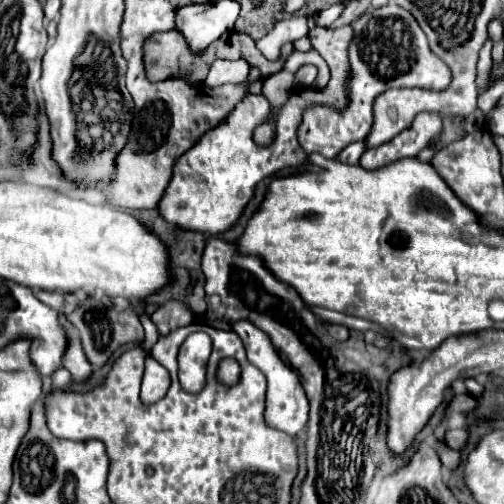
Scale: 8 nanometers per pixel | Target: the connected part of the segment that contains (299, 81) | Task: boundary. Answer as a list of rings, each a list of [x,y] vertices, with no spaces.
[[[304,65],[304,67],[300,67],[298,73],[296,73],[296,85],[304,85],[304,87],[314,85],[316,73],[318,73],[318,69],[316,69],[314,65]]]

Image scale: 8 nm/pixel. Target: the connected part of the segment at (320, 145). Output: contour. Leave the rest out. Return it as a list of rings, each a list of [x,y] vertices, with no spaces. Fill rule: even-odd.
[[[386,5],[380,9],[374,9],[370,13],[364,13],[356,23],[354,23],[354,41],[350,43],[350,63],[352,63],[352,77],[350,77],[350,105],[338,113],[326,107],[312,107],[304,113],[304,121],[298,127],[298,141],[306,153],[320,153],[326,159],[334,159],[338,151],[342,151],[346,145],[364,141],[370,127],[372,127],[372,103],[374,99],[382,93],[386,87],[422,87],[430,91],[444,91],[452,83],[452,71],[450,67],[438,59],[426,41],[426,35],[414,21],[410,13],[404,9],[398,9],[396,5]]]

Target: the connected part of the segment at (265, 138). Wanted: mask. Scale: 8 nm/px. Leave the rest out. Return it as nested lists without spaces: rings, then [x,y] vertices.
[[[266,123],[266,125],[258,127],[258,129],[256,129],[256,133],[254,133],[254,141],[258,141],[260,145],[262,145],[262,143],[264,143],[264,145],[268,145],[272,137],[274,137],[274,129],[272,129],[272,125],[270,125],[270,123]]]

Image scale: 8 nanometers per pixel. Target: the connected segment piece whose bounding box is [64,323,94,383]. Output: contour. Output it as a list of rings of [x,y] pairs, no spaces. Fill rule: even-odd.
[[[64,323],[66,325],[66,333],[70,333],[70,349],[66,351],[66,361],[64,361],[64,367],[72,373],[74,381],[78,383],[84,383],[86,379],[92,377],[92,365],[86,361],[84,353],[82,353],[82,347],[80,347],[80,341],[78,341],[78,333],[76,329],[70,325],[70,323]]]

